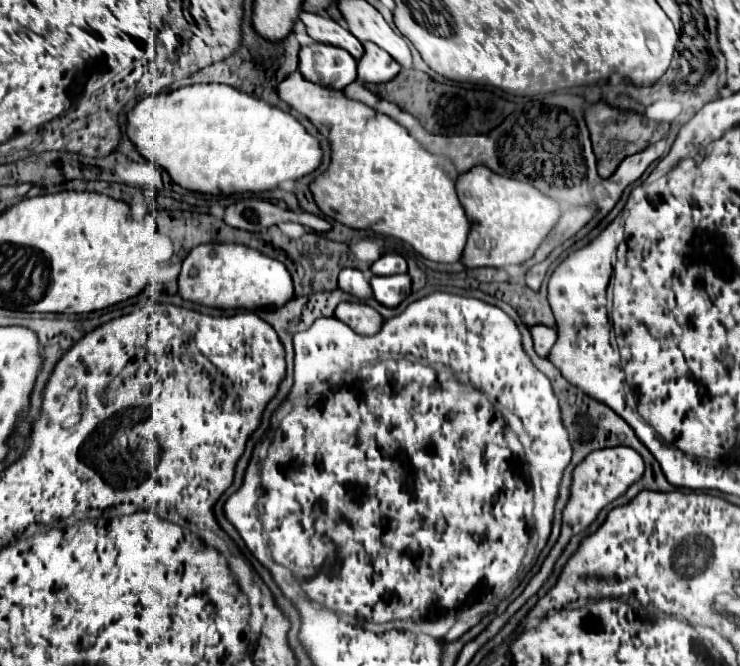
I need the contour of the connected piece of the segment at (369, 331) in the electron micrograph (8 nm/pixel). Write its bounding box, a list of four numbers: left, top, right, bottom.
[336,302,384,336]

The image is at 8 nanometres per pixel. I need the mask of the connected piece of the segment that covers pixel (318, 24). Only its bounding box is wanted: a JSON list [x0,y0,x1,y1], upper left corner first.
[298,12,364,60]

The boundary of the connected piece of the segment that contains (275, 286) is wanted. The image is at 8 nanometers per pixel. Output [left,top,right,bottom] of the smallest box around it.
[178,244,292,308]

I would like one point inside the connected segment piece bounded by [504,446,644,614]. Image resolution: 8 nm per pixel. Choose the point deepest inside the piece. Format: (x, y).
(606, 474)

